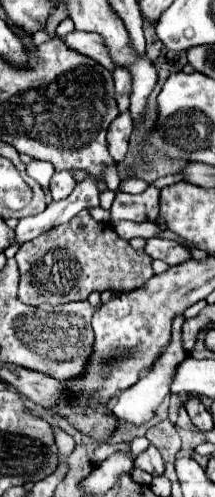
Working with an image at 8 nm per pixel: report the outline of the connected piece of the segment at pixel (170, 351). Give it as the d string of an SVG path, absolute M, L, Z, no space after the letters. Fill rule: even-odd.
M177 316L173 320L173 338L171 338L171 344L165 348L165 352L155 360L155 364L149 368L149 372L145 372L133 386L129 386L129 390L123 390L115 404L111 406L111 412L123 420L123 422L129 422L131 426L141 426L145 424L147 420L153 418L155 410L159 408L159 404L163 402L163 398L169 394L169 382L173 380L173 374L177 372L177 366L187 358L187 352L183 348L183 336L181 336L181 326L183 326L185 318L183 316Z

